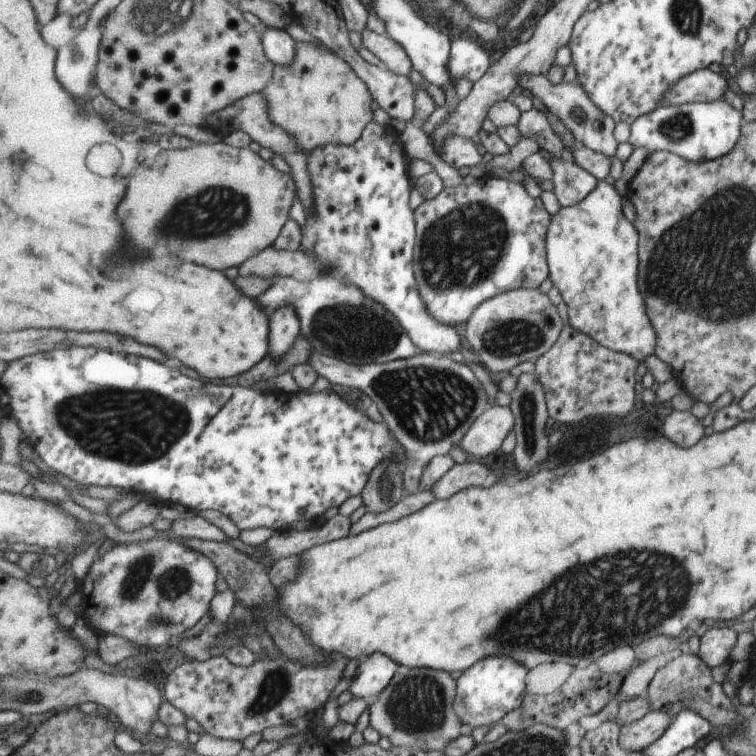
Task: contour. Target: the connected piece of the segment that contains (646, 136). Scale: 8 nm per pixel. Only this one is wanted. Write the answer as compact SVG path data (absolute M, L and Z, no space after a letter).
M723 99L715 102L688 102L664 105L648 115L641 116L629 125L626 142L629 142L633 149L643 148L648 154L653 151L670 152L697 164L727 156L736 146L740 130L741 114Z

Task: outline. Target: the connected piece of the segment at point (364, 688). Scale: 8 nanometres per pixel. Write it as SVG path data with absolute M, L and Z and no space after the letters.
M383 654L369 656L369 660L365 660L357 666L346 689L355 698L371 701L384 690L385 685L397 670L399 670L397 664L391 662L387 656L383 656Z

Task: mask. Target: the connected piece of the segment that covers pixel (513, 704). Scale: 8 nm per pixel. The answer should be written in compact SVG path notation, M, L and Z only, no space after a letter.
M505 656L477 660L477 664L461 672L455 681L453 712L459 722L471 728L499 723L511 710L515 710L521 704L523 692L525 692L523 676L527 674L527 671L525 666Z

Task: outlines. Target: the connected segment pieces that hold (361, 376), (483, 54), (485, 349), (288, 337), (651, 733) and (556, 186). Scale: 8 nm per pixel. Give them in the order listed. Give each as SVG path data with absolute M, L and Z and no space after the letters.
M311 350L307 363L313 368L317 376L323 376L329 384L357 388L371 399L380 412L382 422L391 430L393 436L401 442L401 448L408 453L405 464L401 467L401 480L403 480L402 496L416 494L418 491L419 477L424 466L437 454L447 454L455 444L463 438L473 420L483 414L487 409L487 396L471 372L469 366L453 362L446 355L437 353L421 353L405 360L391 361L385 364L359 365L347 364L344 360L329 358Z
M457 38L450 42L447 70L455 82L477 82L489 68L489 54L482 43L472 38Z
M516 288L484 300L479 307L476 307L476 310L469 315L466 333L463 336L474 351L477 363L489 372L501 373L501 370L511 370L517 364L533 363L539 359L556 342L560 331L570 325L569 320L565 320L565 316L561 316L561 308L557 308L557 304L553 304L553 300L549 300L549 296L545 292L540 292L538 289Z
M293 307L280 308L277 312L271 312L269 320L273 322L273 338L269 340L269 356L279 362L279 356L283 356L296 341L299 323Z
M654 708L647 711L639 720L619 726L618 742L623 750L627 750L630 754L632 751L640 753L648 744L655 742L661 735L671 726L672 718L666 711L659 711Z
M539 149L537 152L544 161L549 163L552 171L552 193L560 207L568 207L581 202L597 184L597 179L581 170L573 161L566 162L551 156L547 151Z

